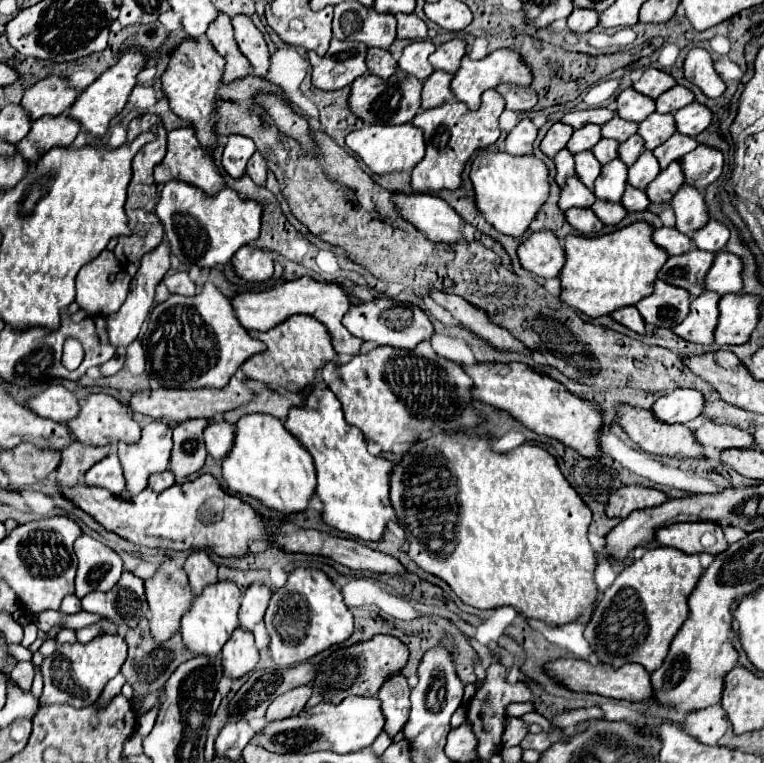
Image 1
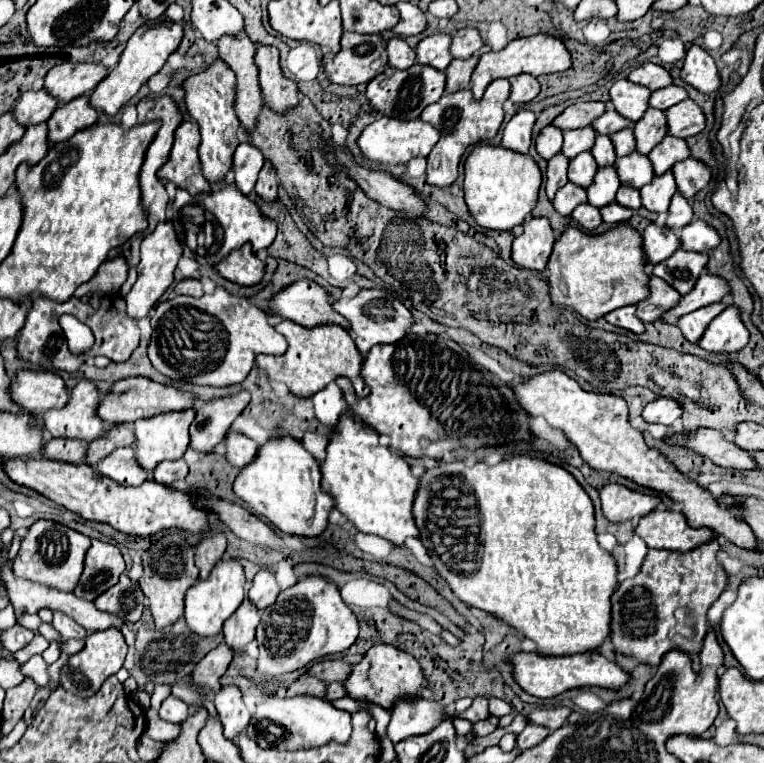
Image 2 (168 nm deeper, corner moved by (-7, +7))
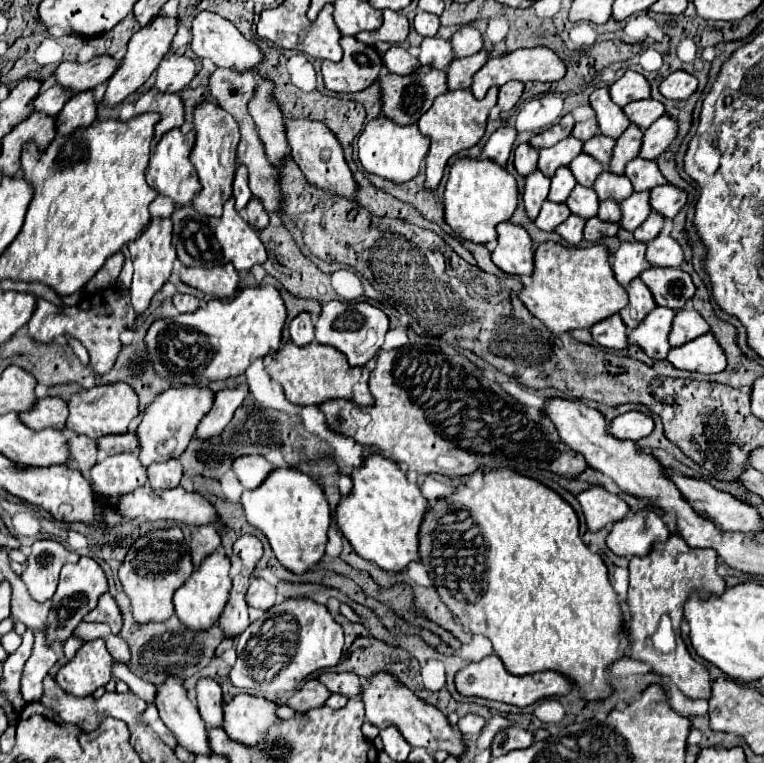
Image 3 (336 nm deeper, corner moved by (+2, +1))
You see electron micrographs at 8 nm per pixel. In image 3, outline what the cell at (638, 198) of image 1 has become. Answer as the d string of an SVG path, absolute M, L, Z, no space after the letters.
M602 200L600 210L598 210L598 218L606 220L606 222L620 222L620 218L622 218L620 204L616 200Z

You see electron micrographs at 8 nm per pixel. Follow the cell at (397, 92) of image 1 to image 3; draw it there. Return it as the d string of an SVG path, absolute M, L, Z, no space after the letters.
M420 66L408 76L398 74L382 74L378 78L380 84L380 100L382 100L382 114L396 124L414 124L434 102L436 96L448 90L446 86L446 72L434 70L430 66Z

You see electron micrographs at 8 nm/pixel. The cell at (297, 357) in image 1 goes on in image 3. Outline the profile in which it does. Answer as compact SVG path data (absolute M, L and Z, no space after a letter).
M286 342L278 350L278 354L270 354L264 358L264 368L274 382L282 384L286 398L298 406L320 404L328 398L344 398L360 406L370 406L374 402L368 390L368 368L350 366L344 354L332 346L316 342L310 342L308 346L296 346L294 342Z

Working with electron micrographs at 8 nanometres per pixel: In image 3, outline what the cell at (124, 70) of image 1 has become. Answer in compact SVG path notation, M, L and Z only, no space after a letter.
M158 14L148 26L140 28L128 42L128 50L126 50L126 56L124 60L120 62L120 68L112 74L112 78L108 80L108 88L106 88L106 94L104 94L104 100L102 104L106 108L114 108L116 104L120 104L126 96L130 96L132 92L136 92L148 78L150 74L158 68L160 60L164 58L164 54L168 52L170 44L172 44L172 38L176 34L176 24L178 20L176 18L168 18L164 14Z

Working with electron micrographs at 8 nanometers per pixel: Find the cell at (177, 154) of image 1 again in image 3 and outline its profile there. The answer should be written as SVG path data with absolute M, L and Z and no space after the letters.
M174 128L174 130L166 132L162 136L162 140L158 142L158 146L154 148L148 170L146 170L146 182L158 194L164 194L164 196L172 198L178 206L190 204L194 200L194 196L200 192L200 182L198 182L196 170L188 160L188 154L190 154L192 146L194 146L194 130L190 130L188 134L182 134L180 128Z

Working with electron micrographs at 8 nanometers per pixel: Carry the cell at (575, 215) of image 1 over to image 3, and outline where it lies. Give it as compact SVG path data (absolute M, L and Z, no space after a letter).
M570 214L562 224L556 226L556 232L572 246L578 246L582 242L582 230L584 230L584 218L578 218L576 214Z

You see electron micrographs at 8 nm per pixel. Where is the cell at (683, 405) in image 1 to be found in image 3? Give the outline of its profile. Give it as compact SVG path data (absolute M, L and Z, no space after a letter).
M632 410L622 416L616 416L610 422L610 434L614 434L616 438L622 438L622 440L630 438L636 442L640 438L646 438L652 430L654 430L654 420L640 410Z

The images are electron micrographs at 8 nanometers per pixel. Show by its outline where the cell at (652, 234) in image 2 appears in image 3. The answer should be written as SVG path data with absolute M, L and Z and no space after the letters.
M622 242L622 246L612 256L612 270L622 286L628 286L648 268L650 262L646 260L644 242Z

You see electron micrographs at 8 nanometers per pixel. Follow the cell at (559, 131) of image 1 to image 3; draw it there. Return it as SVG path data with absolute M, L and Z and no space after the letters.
M520 144L514 152L514 166L522 176L528 176L538 166L538 150L530 144Z

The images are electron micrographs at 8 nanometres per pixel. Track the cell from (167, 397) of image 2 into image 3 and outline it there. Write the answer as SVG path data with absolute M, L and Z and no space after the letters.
M126 382L108 384L108 386L94 386L90 390L82 390L68 398L70 416L66 426L76 434L86 434L88 438L96 440L104 434L124 434L128 432L130 422L138 416L138 394Z

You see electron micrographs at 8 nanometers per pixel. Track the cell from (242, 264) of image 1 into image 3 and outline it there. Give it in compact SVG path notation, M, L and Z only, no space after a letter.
M230 262L214 268L182 268L180 278L200 292L214 294L218 298L232 298L240 284L240 276Z

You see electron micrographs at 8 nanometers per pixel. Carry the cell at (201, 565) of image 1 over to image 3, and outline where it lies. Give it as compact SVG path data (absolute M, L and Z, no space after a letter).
M198 526L192 530L192 542L190 542L190 554L194 568L200 566L200 562L216 552L220 548L220 536L214 526Z

